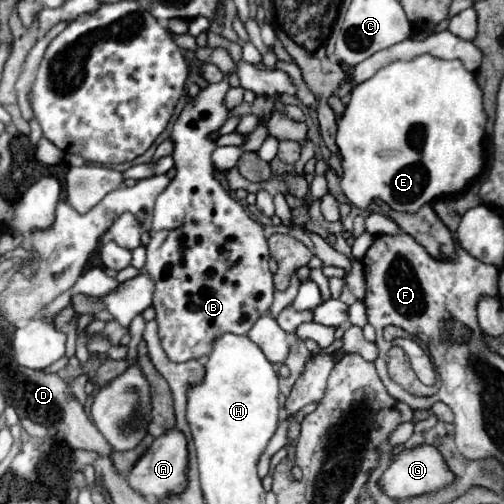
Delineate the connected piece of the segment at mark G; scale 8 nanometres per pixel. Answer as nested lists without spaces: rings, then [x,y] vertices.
[[[421,445],[417,449],[407,449],[401,451],[391,467],[383,473],[379,485],[385,489],[385,493],[393,499],[405,499],[405,497],[413,497],[413,495],[421,495],[425,491],[435,491],[441,489],[443,485],[451,483],[455,479],[455,475],[449,471],[449,467],[445,467],[445,461],[441,459],[441,453],[435,447],[429,445]]]

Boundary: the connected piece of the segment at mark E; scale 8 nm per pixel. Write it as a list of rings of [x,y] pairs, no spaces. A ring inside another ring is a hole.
[[[419,55],[411,61],[395,61],[383,69],[379,69],[371,79],[367,79],[365,83],[359,83],[353,87],[351,99],[347,103],[345,115],[339,119],[339,131],[337,131],[337,145],[341,151],[341,165],[343,165],[343,179],[341,179],[341,189],[347,195],[347,199],[357,205],[359,209],[367,207],[369,203],[375,201],[375,197],[383,199],[389,207],[393,207],[395,211],[417,211],[417,207],[431,203],[433,199],[441,197],[441,195],[449,195],[449,193],[457,193],[461,191],[471,179],[475,179],[481,169],[483,169],[483,149],[481,149],[481,141],[485,135],[485,123],[487,123],[487,115],[483,111],[483,93],[479,89],[479,85],[475,83],[475,75],[469,73],[461,61],[445,61],[445,59],[437,59],[433,55]]]

